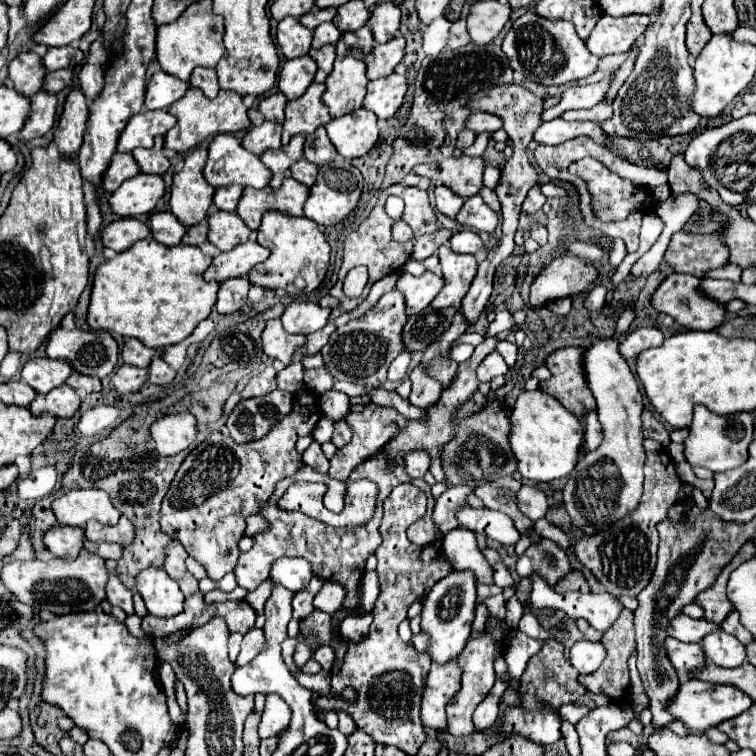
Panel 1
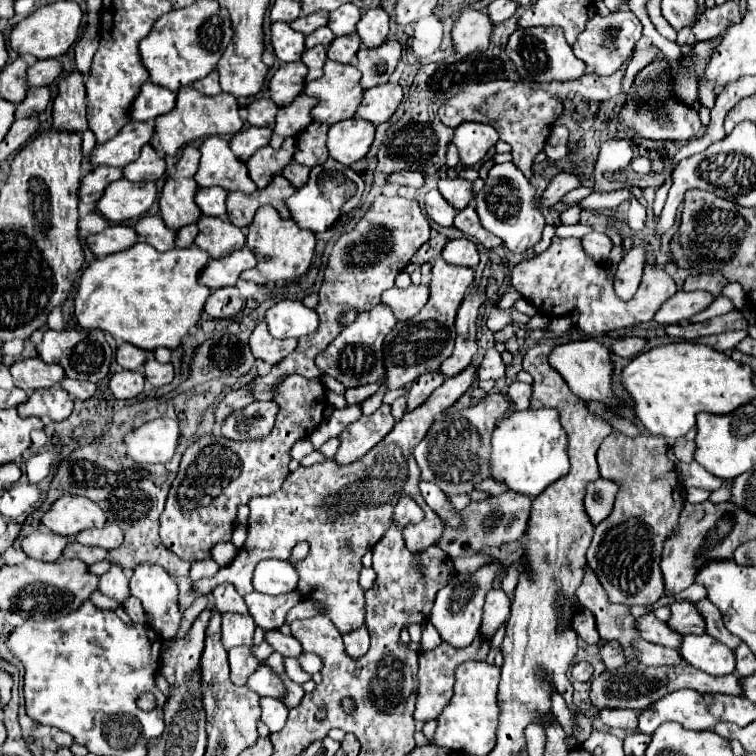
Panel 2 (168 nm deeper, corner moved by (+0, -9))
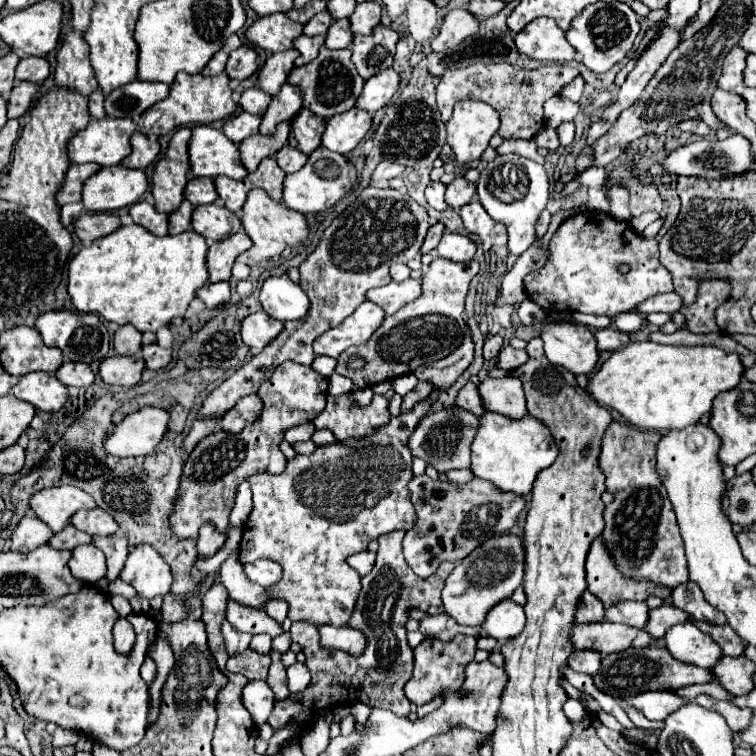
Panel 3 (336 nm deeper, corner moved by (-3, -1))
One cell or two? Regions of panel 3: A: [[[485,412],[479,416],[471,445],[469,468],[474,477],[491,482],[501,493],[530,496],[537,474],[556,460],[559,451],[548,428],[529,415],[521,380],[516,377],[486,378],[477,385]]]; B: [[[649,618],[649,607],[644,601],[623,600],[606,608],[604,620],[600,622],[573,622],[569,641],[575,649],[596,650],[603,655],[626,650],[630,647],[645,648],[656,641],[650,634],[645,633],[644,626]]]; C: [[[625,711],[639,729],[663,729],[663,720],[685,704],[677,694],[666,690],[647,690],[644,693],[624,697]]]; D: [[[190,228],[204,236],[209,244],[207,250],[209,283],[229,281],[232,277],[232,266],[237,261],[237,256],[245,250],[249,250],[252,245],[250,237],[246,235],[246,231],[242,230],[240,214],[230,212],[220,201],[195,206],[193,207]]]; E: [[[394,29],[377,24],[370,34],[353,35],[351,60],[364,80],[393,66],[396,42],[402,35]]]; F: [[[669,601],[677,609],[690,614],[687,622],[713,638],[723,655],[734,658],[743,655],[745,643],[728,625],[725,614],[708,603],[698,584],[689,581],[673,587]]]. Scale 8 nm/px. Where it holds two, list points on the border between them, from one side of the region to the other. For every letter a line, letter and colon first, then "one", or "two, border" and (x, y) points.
A: two, border (485, 411), (500, 412), (513, 418), (528, 415)
B: two, border (604, 620), (624, 623), (642, 629)
C: two, border (626, 707), (631, 706), (637, 709), (650, 720), (662, 721)
D: two, border (241, 230), (225, 237), (209, 244)
E: one
F: two, border (690, 617), (716, 624), (727, 623)

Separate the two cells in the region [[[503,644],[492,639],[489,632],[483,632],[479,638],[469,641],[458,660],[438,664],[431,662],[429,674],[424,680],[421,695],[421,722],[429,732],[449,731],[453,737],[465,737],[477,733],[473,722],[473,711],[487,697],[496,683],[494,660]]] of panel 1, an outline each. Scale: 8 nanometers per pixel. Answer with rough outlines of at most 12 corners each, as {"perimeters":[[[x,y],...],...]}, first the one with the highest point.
{"perimeters":[[[489,632],[458,658],[461,687],[446,706],[453,737],[477,733],[473,711],[496,683],[503,644]],[[458,660],[431,662],[421,722],[445,731],[446,706],[461,687]]]}

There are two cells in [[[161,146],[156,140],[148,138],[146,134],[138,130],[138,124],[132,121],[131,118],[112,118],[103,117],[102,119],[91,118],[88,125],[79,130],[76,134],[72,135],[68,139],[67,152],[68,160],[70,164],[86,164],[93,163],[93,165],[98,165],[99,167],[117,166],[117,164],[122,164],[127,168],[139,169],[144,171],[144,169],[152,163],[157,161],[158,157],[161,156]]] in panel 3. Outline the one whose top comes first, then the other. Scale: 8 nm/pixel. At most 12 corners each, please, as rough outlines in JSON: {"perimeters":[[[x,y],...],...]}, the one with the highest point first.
{"perimeters":[[[91,118],[68,139],[70,164],[117,166],[138,130],[131,118]],[[136,130],[130,155],[121,164],[144,169],[161,156],[161,146]]]}

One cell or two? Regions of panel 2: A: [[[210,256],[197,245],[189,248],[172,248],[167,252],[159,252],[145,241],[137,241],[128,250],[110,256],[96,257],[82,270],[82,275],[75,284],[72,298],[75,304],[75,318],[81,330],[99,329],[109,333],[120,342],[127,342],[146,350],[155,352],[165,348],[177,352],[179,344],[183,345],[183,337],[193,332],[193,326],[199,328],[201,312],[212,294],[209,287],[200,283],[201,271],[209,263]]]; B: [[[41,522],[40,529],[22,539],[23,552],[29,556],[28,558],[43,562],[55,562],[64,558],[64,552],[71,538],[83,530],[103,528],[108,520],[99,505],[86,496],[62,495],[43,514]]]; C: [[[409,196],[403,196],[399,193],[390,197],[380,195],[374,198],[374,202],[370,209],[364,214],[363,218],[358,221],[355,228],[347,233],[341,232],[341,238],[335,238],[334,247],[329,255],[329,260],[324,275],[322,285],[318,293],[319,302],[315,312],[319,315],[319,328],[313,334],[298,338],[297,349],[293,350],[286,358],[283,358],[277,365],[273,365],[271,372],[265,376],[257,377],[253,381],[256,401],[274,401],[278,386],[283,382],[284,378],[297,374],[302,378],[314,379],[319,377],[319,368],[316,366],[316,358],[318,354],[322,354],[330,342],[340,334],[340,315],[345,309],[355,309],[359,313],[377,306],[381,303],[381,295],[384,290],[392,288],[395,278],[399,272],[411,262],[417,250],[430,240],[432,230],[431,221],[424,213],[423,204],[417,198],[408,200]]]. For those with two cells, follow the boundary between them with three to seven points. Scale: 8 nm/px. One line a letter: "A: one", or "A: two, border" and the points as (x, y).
A: one
B: two, border (41, 528), (45, 527), (56, 533), (71, 537)
C: one

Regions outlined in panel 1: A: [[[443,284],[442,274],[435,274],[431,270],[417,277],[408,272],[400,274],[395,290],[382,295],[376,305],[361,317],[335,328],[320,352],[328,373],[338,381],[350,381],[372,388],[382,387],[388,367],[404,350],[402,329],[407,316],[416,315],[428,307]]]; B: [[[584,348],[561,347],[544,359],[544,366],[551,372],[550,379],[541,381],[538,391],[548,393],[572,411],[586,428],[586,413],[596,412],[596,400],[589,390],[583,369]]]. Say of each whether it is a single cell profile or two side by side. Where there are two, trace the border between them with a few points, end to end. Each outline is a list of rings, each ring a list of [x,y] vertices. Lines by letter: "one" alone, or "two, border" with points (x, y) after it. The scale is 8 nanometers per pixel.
A: two, border (395, 290), (404, 298), (404, 311), (407, 315)
B: one

